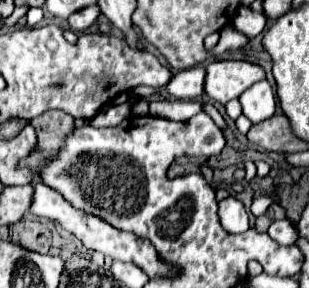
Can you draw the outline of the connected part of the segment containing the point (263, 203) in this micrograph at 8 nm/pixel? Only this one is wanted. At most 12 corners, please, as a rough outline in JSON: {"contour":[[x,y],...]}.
{"contour":[[257,196],[251,204],[253,216],[265,214],[273,196]]}

